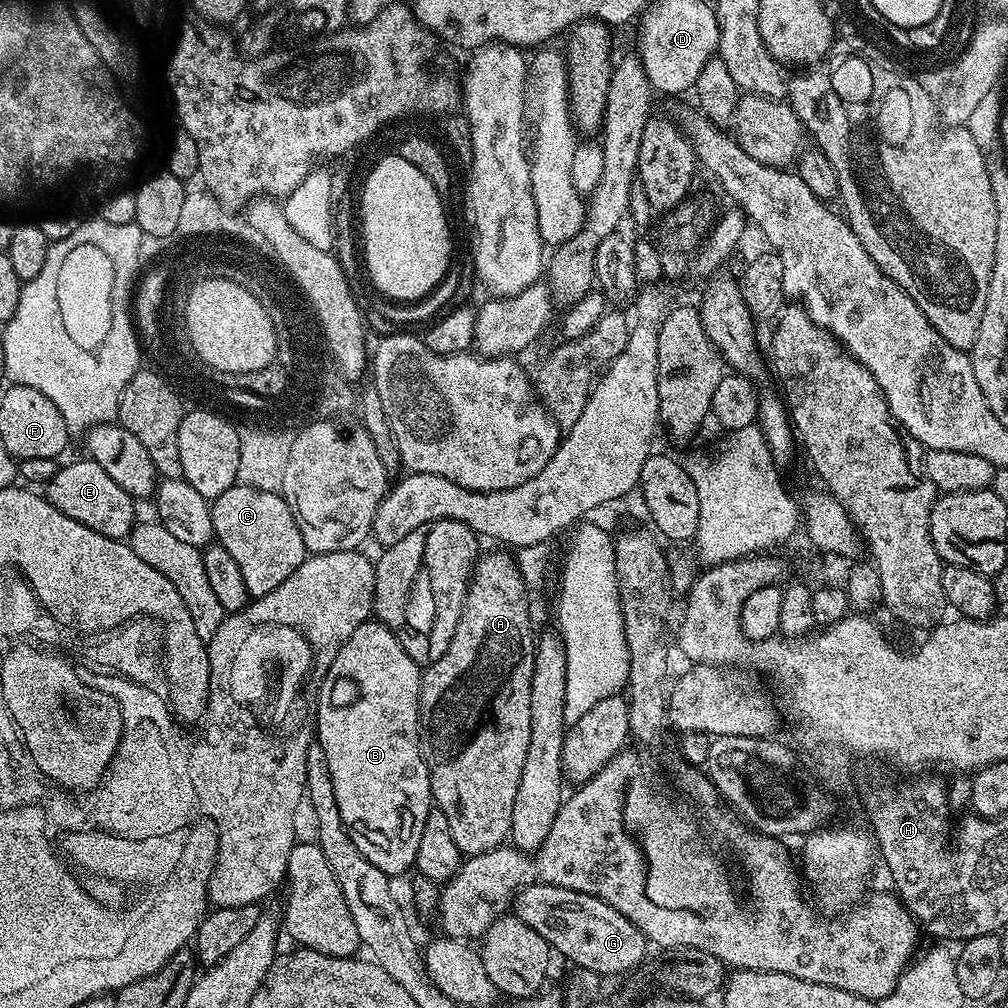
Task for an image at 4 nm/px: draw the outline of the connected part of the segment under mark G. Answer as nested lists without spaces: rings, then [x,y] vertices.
[[[531,884],[516,896],[514,915],[526,922],[530,930],[538,930],[553,953],[561,952],[577,969],[594,971],[601,978],[638,967],[650,951],[648,939],[636,929],[630,918],[618,914],[618,910],[602,898],[578,890],[556,888],[552,884]]]

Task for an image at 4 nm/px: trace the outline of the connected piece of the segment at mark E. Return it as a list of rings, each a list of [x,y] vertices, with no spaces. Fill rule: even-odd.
[[[91,458],[83,459],[76,460],[73,464],[65,463],[58,470],[57,476],[46,485],[48,500],[55,508],[62,510],[62,514],[66,514],[66,518],[74,518],[74,522],[82,522],[82,526],[90,526],[90,530],[98,530],[98,534],[102,534],[106,538],[124,540],[131,537],[132,530],[138,523],[137,501],[133,500],[130,494],[126,494],[126,490],[122,490],[118,486],[118,482],[114,482],[114,478],[110,478],[110,474],[106,474],[106,470],[102,470],[102,466],[98,466],[98,462],[94,462]]]

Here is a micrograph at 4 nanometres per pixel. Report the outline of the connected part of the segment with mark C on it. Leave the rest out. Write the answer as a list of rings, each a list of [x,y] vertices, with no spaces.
[[[237,482],[222,490],[211,505],[215,539],[234,557],[234,562],[238,562],[249,597],[265,596],[270,590],[278,590],[309,555],[306,542],[302,542],[302,530],[298,530],[296,515],[283,495],[267,493],[262,486],[251,488]]]

